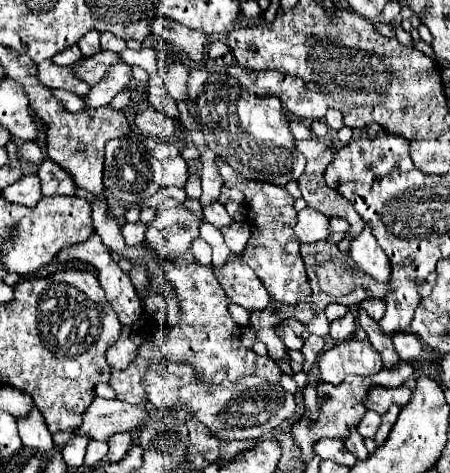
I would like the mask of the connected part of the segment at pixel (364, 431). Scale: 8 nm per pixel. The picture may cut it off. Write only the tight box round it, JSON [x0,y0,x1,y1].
[357,410,381,438]

